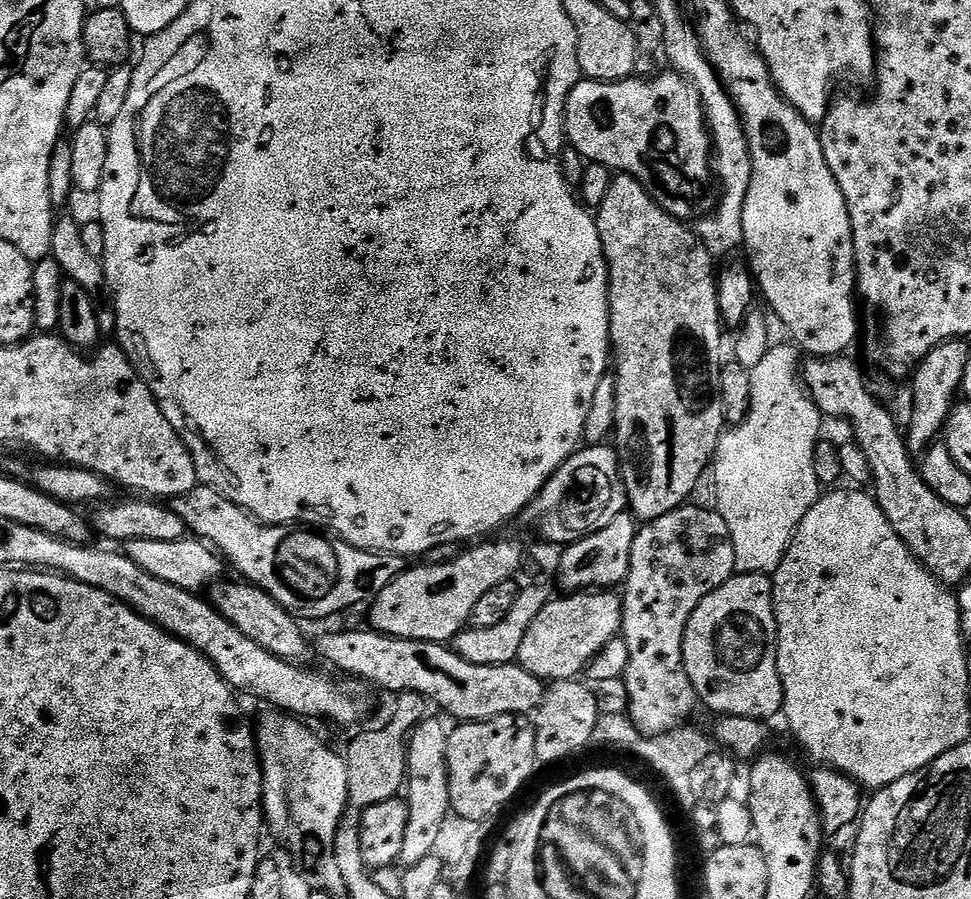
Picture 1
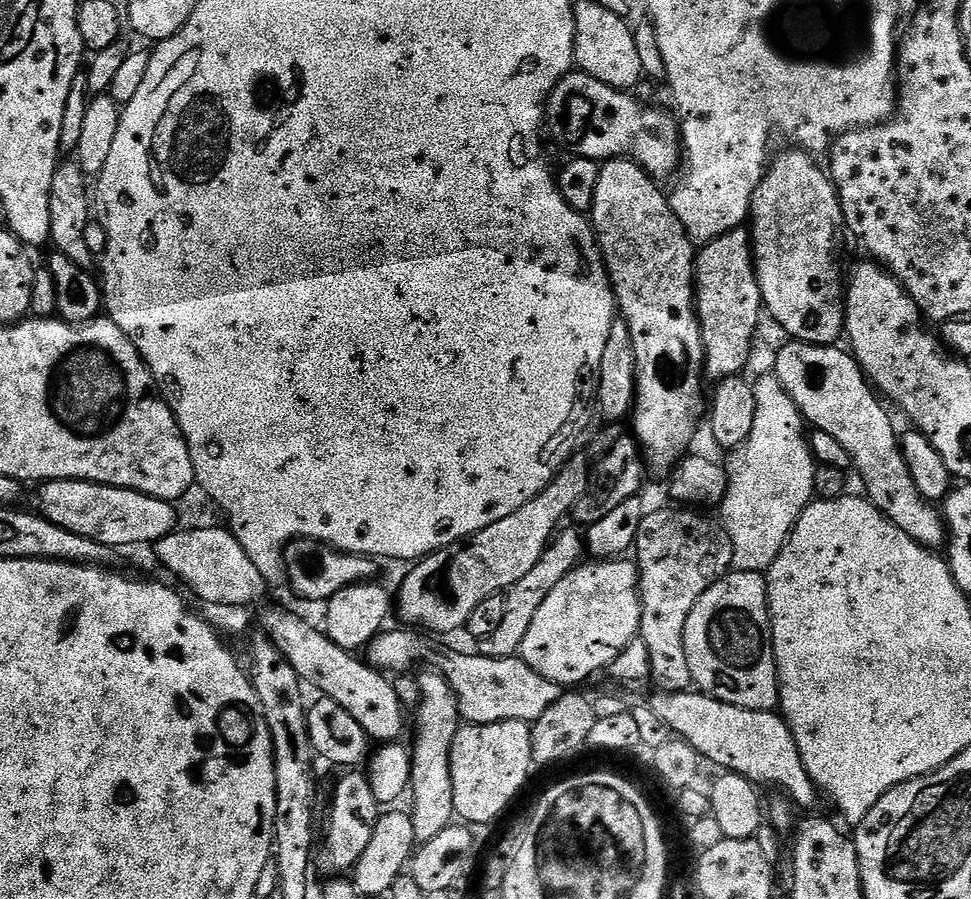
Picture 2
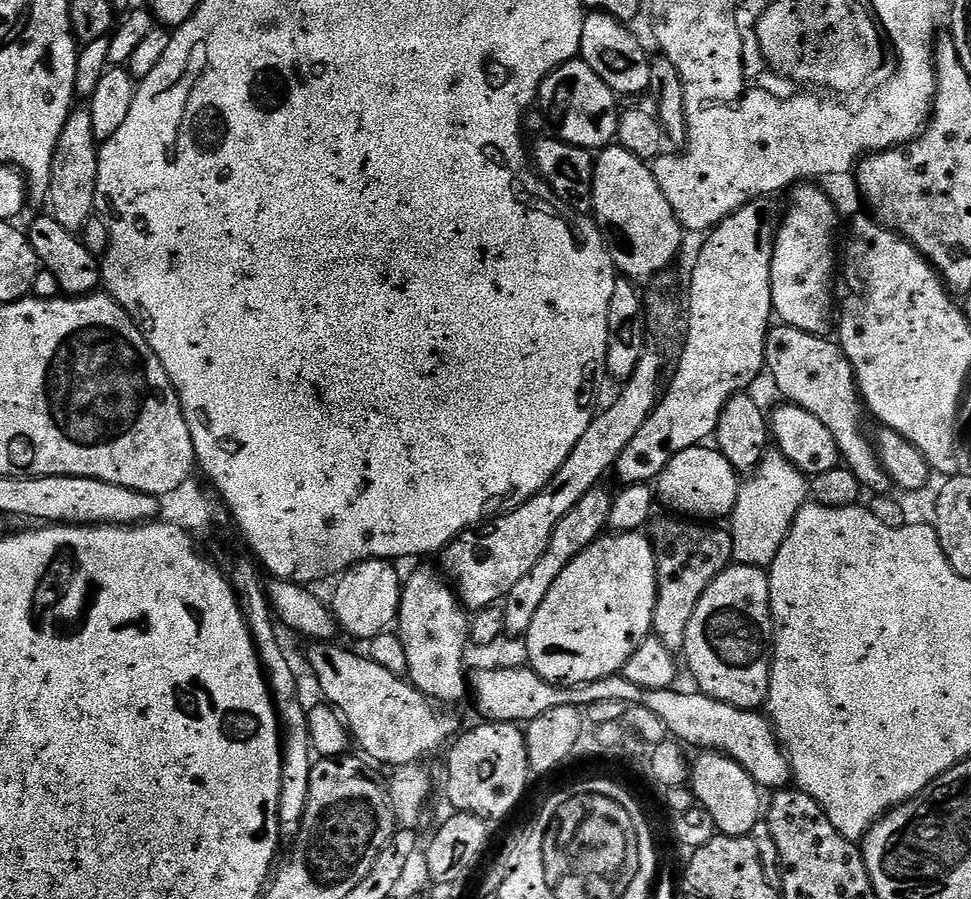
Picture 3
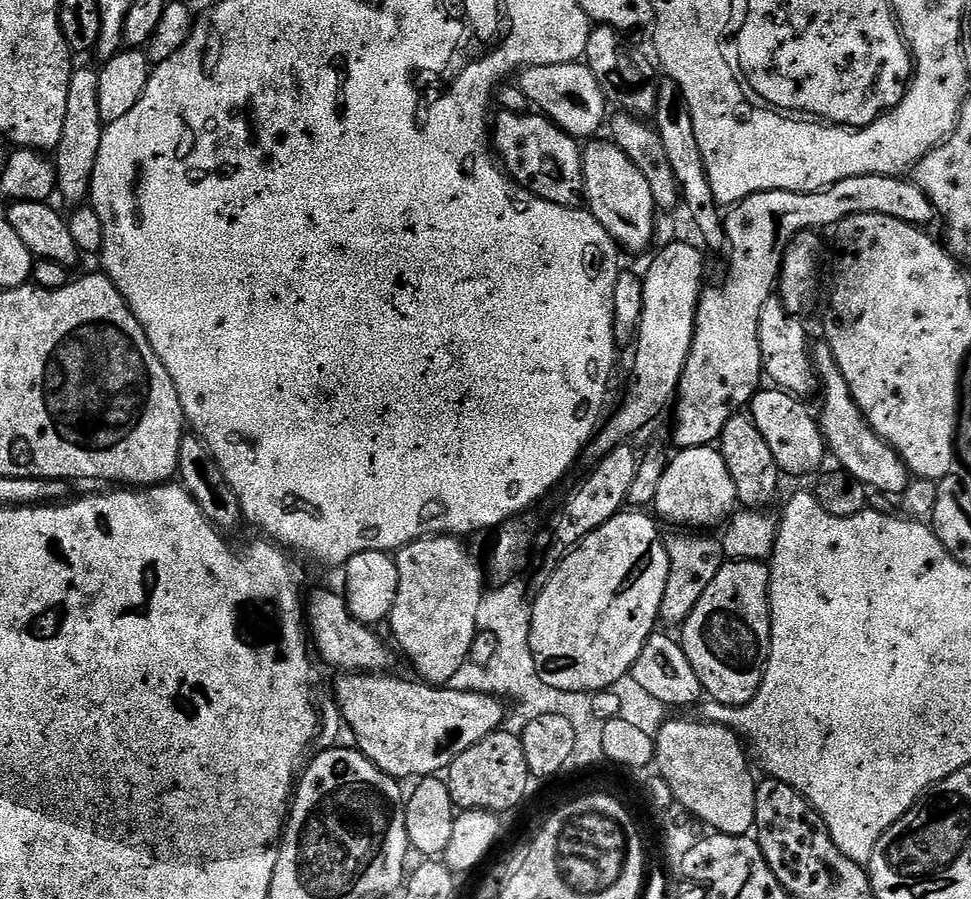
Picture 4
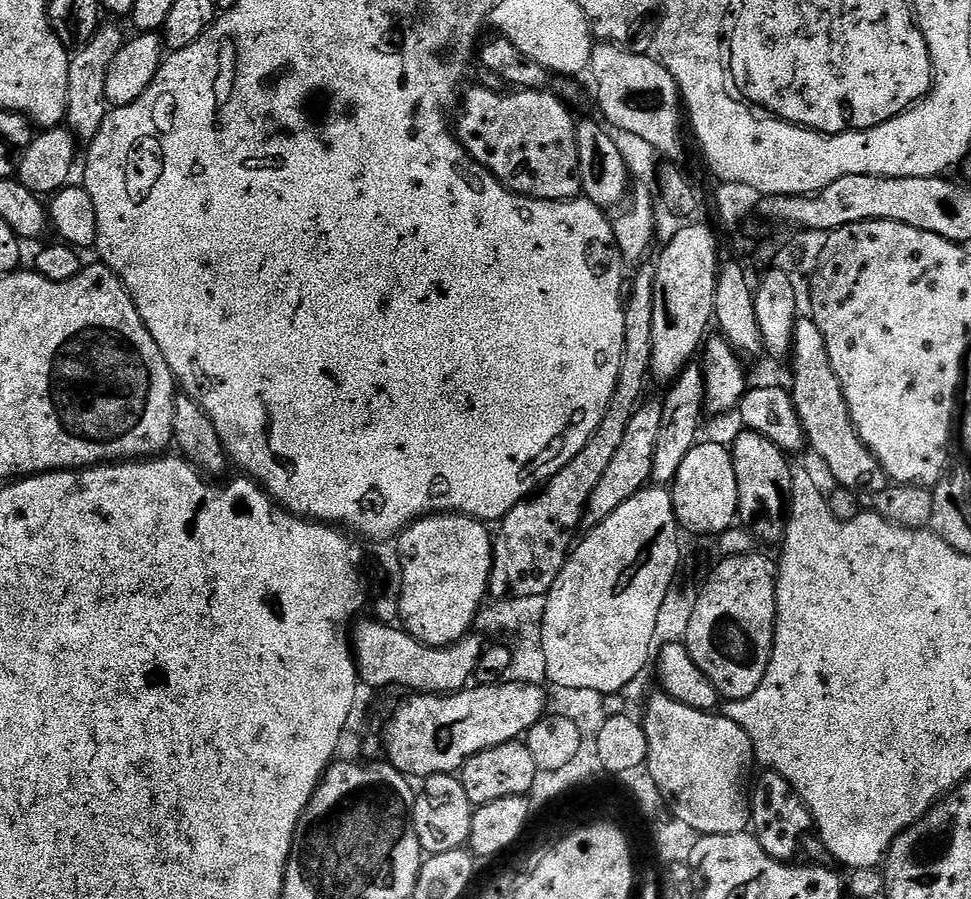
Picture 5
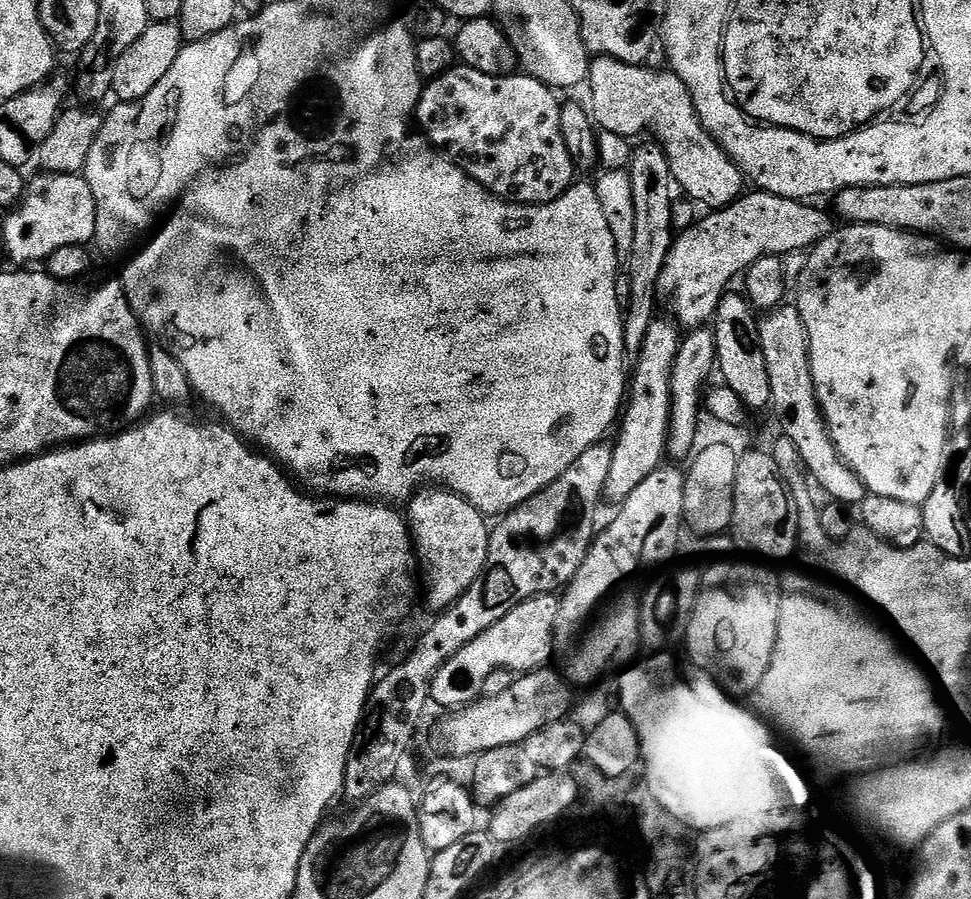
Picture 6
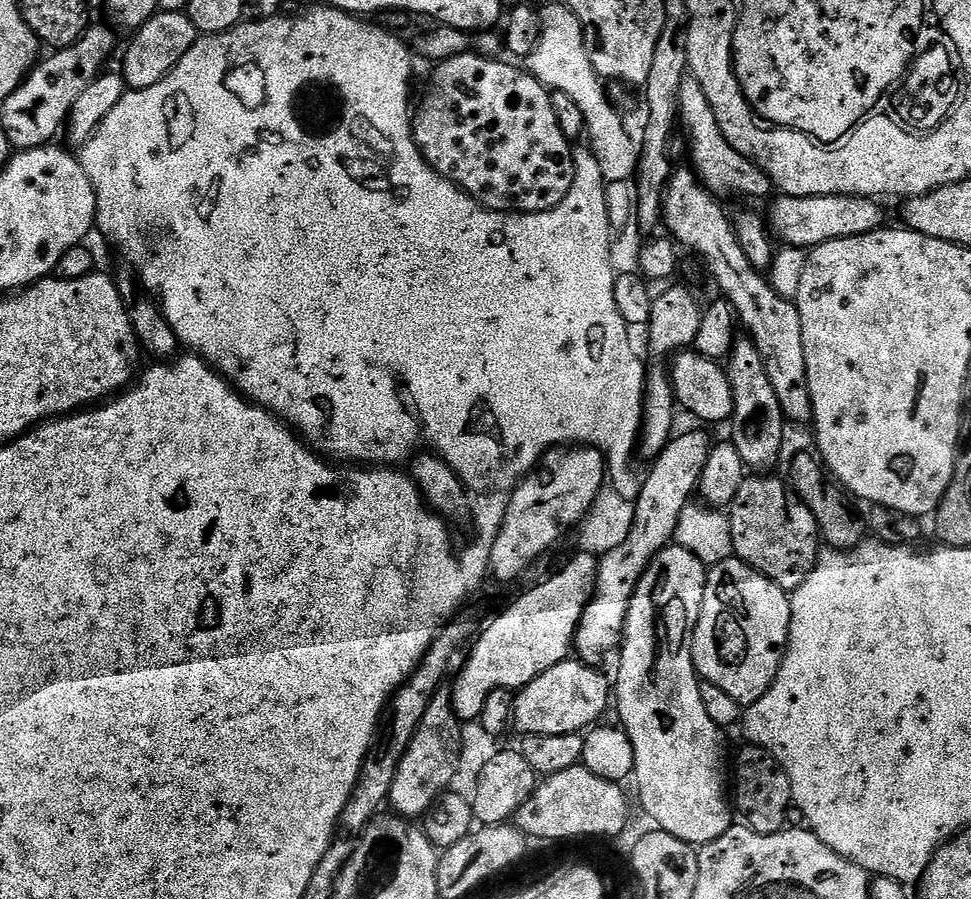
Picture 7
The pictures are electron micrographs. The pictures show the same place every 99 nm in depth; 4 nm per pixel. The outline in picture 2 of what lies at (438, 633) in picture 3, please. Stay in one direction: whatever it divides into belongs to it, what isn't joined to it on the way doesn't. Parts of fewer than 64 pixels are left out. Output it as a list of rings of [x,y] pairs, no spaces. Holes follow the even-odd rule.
[[[435,670],[419,673],[421,698],[416,713],[416,741],[410,744],[412,758],[412,779],[410,797],[412,808],[410,815],[414,822],[414,834],[420,844],[438,838],[442,830],[453,827],[456,811],[454,810],[454,778],[452,777],[452,747],[454,738],[462,726],[462,717],[458,698],[446,682],[446,678]]]

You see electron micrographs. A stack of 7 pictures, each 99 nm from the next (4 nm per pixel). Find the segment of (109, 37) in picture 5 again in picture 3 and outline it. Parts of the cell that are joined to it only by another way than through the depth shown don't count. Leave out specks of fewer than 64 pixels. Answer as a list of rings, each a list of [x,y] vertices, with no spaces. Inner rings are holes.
[[[88,106],[73,107],[72,113],[66,118],[66,126],[62,126],[62,134],[58,134],[58,146],[54,146],[54,166],[50,166],[50,190],[48,191],[47,207],[50,215],[58,226],[66,226],[66,230],[77,234],[83,233],[86,222],[93,219],[96,212],[96,191],[98,190],[98,162],[100,148],[94,134],[94,122],[90,119]]]

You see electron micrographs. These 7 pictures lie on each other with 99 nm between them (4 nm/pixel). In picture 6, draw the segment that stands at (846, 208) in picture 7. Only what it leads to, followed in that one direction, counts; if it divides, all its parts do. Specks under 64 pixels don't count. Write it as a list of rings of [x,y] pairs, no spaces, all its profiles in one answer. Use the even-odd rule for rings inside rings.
[[[752,190],[741,195],[739,200],[728,204],[725,208],[709,211],[708,216],[701,218],[697,224],[692,224],[684,233],[677,235],[670,246],[670,254],[664,263],[660,275],[659,295],[662,304],[669,308],[671,319],[680,325],[681,329],[705,327],[715,317],[720,299],[729,291],[732,279],[748,271],[754,261],[764,256],[788,256],[791,252],[804,252],[816,247],[820,241],[825,240],[834,230],[833,217],[815,208],[815,203],[803,200],[791,200],[775,196],[769,192]]]

